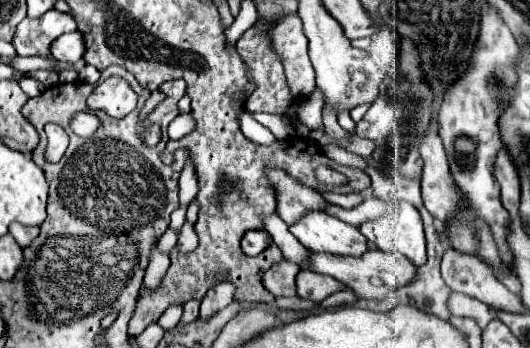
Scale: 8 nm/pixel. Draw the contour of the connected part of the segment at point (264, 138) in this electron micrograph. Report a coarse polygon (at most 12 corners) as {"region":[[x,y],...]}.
{"region":[[246,91],[234,95],[242,101],[238,125],[250,141],[260,145],[274,143],[274,137],[264,125],[244,107]]}

